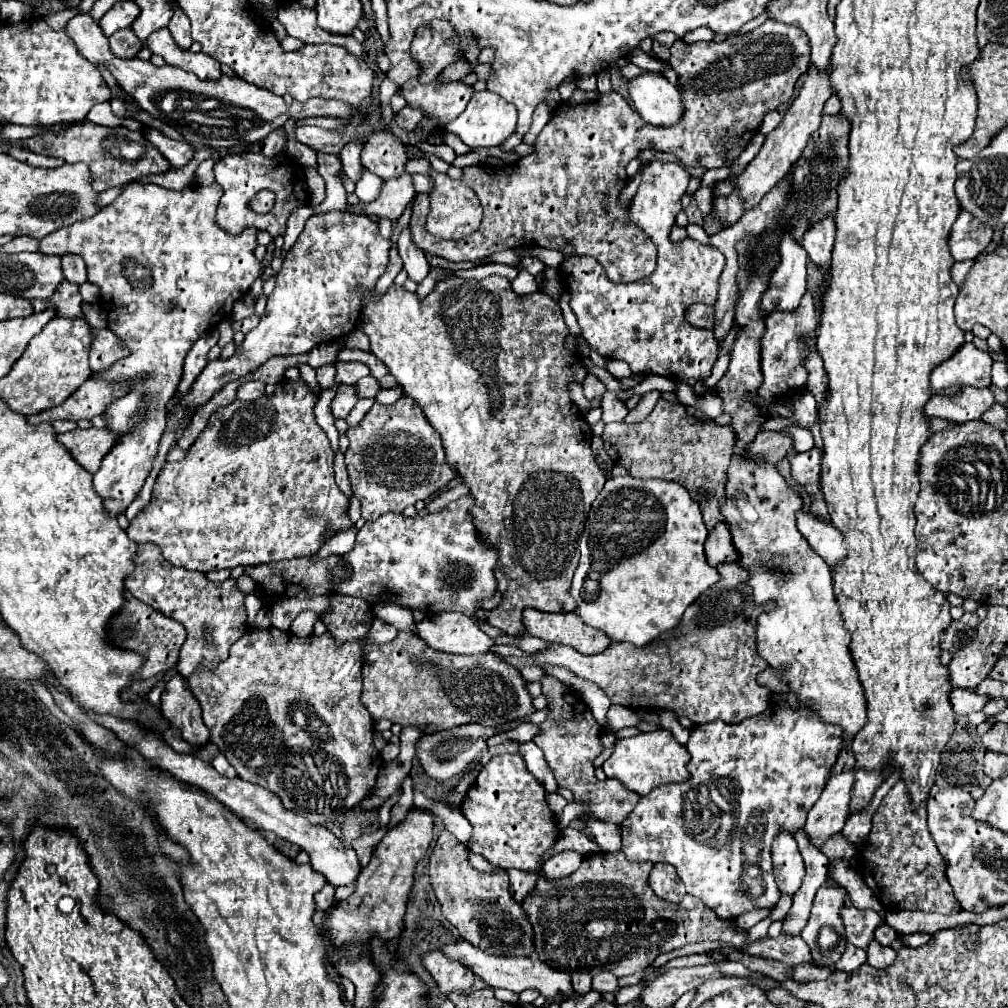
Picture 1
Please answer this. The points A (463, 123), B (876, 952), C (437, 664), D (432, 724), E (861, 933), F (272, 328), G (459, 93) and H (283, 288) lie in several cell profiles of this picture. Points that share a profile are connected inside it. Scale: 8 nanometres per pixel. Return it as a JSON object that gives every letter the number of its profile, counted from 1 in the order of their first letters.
{"A":1,"B":2,"C":3,"D":3,"E":4,"F":5,"G":6,"H":5}

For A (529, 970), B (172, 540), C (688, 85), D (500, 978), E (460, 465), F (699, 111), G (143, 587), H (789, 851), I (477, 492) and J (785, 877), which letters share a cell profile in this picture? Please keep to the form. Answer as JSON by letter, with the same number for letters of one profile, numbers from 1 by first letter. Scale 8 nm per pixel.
{"A":1,"B":2,"C":3,"D":1,"E":4,"F":3,"G":5,"H":6,"I":4,"J":6}

